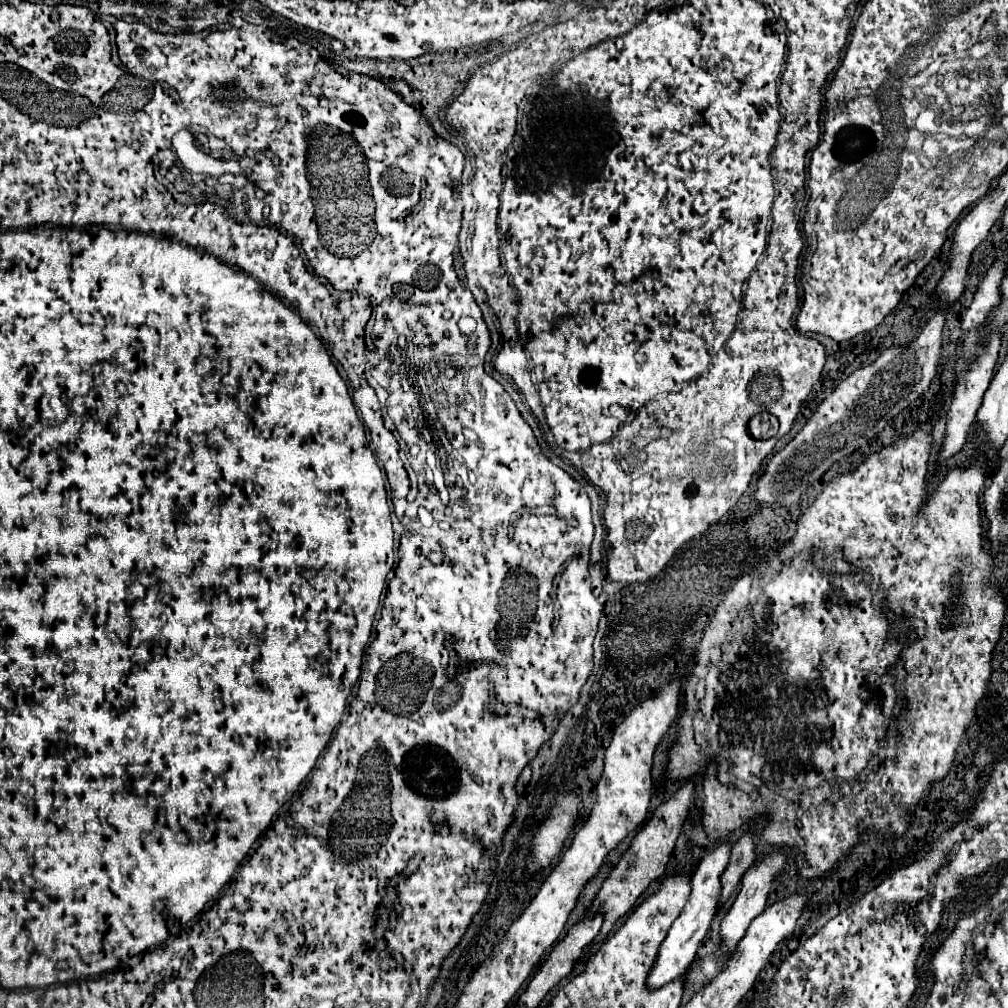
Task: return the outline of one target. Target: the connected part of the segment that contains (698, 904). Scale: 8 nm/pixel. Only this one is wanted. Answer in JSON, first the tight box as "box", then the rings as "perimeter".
{"box":[648,843,730,989],"perimeter":[[[720,843],[714,849],[710,849],[708,853],[702,855],[694,875],[692,875],[692,893],[690,899],[686,903],[686,907],[682,909],[680,917],[674,921],[674,925],[670,927],[666,939],[660,945],[660,953],[658,959],[654,963],[654,969],[648,977],[648,985],[650,989],[658,989],[662,985],[666,985],[668,981],[674,981],[676,977],[686,975],[686,969],[692,965],[694,957],[696,957],[696,949],[700,945],[700,941],[704,939],[706,931],[710,929],[710,921],[718,911],[718,897],[720,897],[720,875],[724,873],[728,861],[730,861],[730,843]]]}

